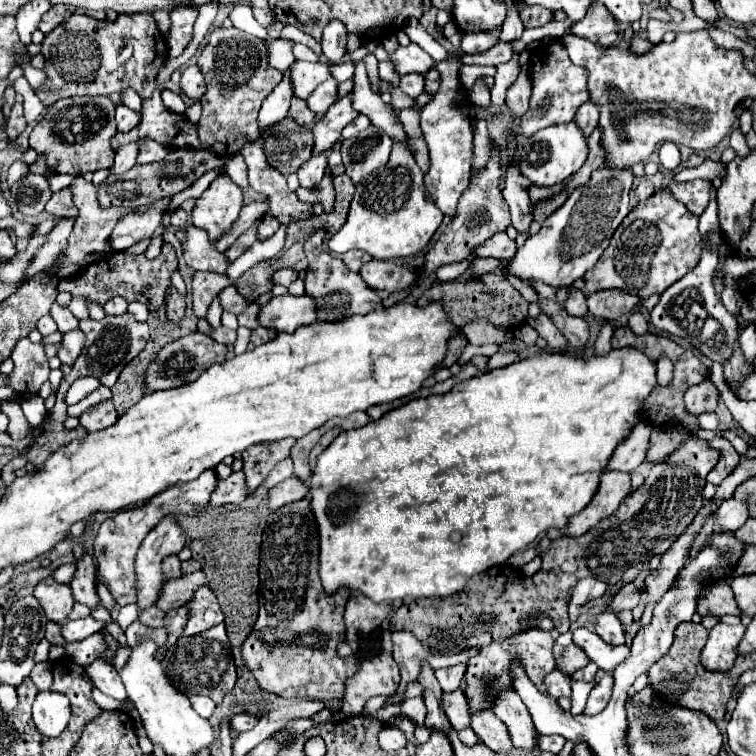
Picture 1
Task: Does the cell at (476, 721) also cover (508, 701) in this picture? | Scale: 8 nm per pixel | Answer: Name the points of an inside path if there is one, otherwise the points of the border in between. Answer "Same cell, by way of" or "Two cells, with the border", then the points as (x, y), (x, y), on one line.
Two cells, with the border (493, 711), (497, 718), (502, 720), (503, 724), (507, 727), (514, 747)

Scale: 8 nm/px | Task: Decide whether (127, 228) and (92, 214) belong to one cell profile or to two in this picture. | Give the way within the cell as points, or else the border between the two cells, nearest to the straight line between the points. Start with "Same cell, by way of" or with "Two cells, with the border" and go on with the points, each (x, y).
Two cells, with the border (112, 251), (112, 246), (108, 241), (111, 234), (115, 231), (115, 226), (119, 223), (119, 220), (128, 216), (129, 211)

